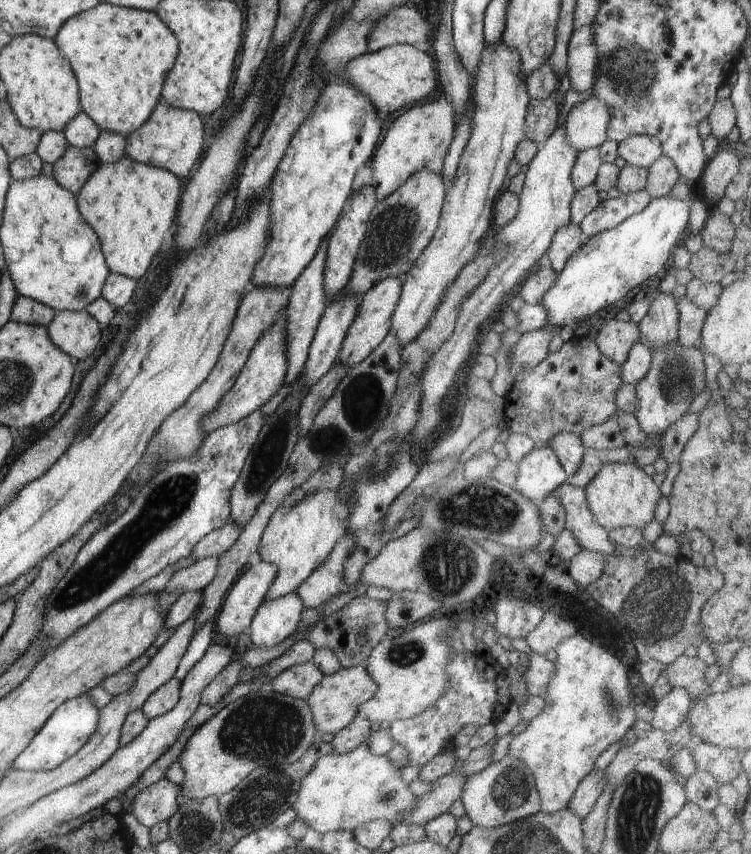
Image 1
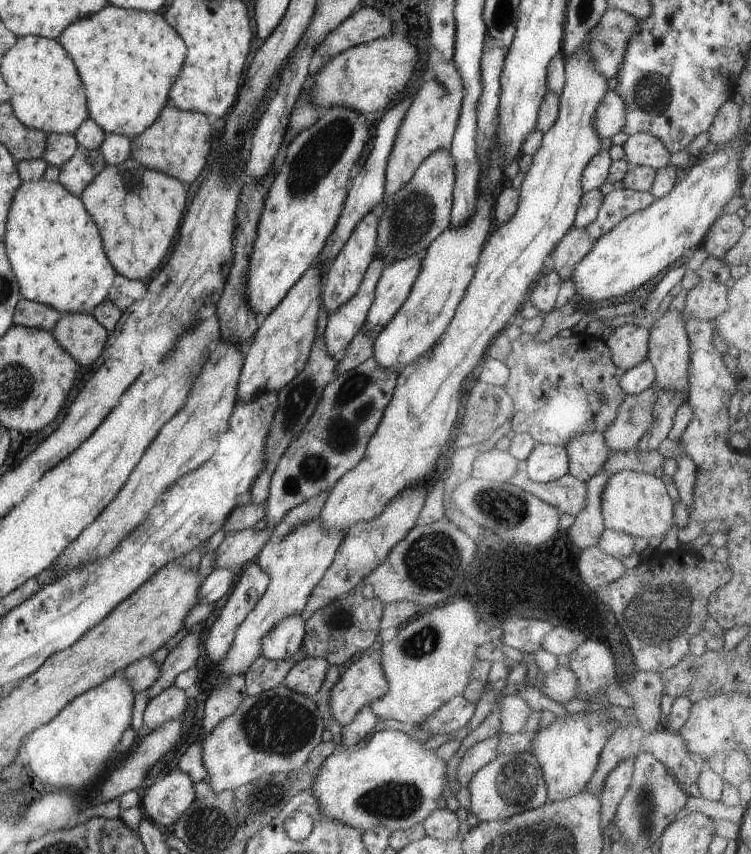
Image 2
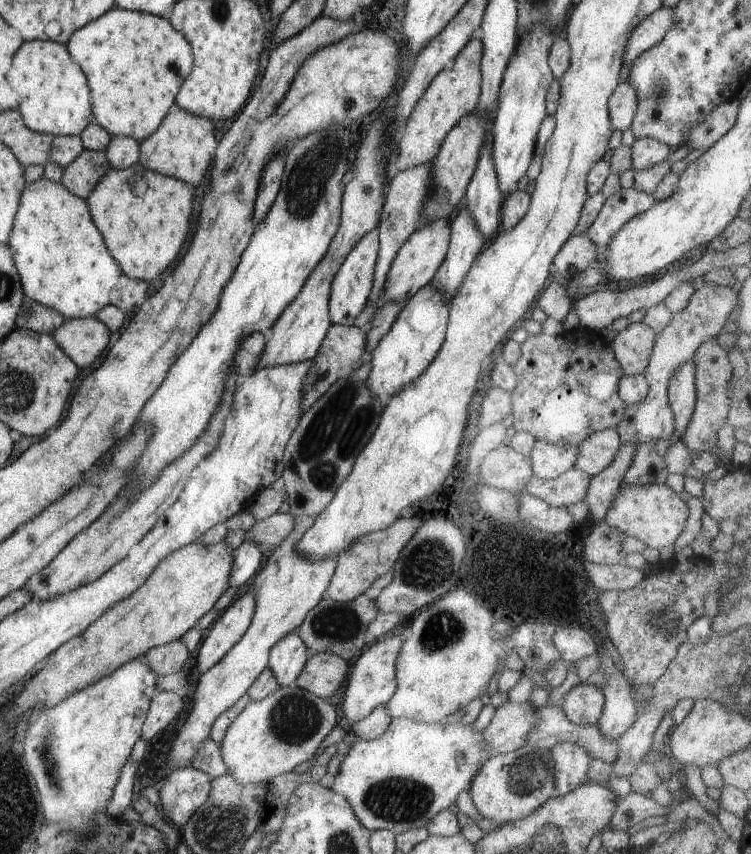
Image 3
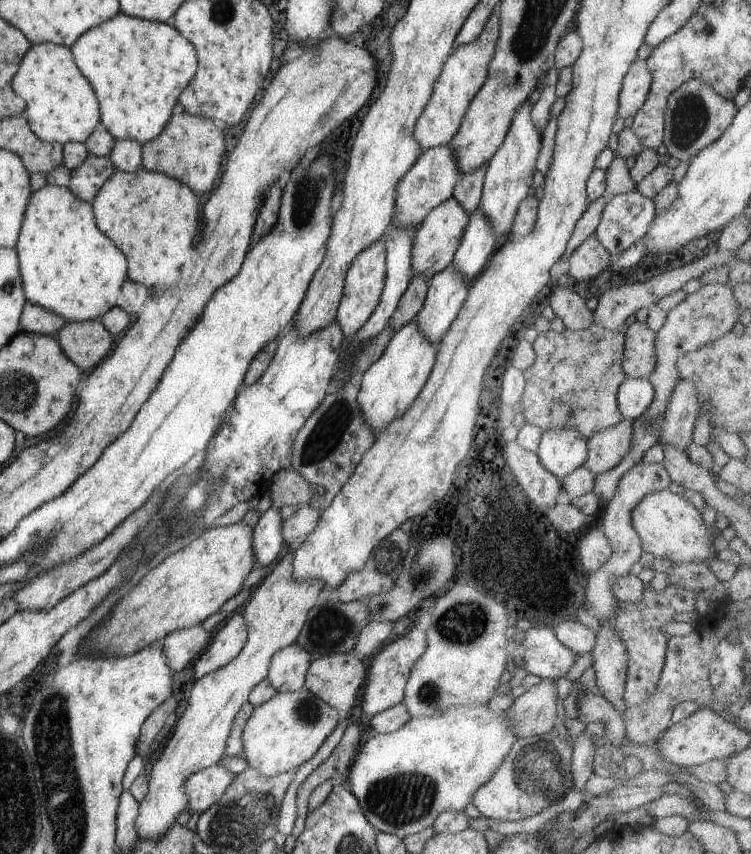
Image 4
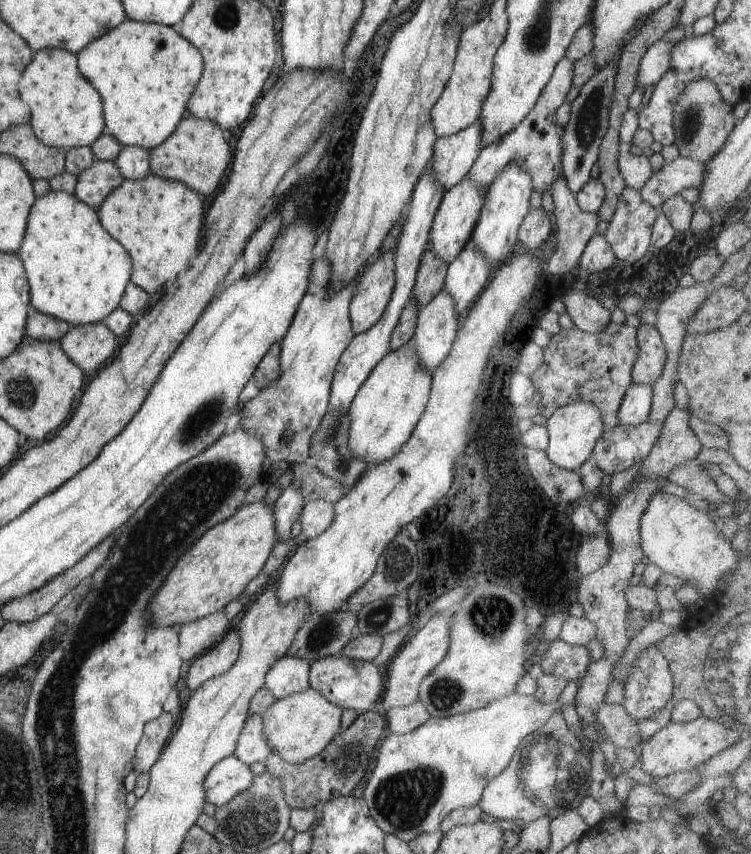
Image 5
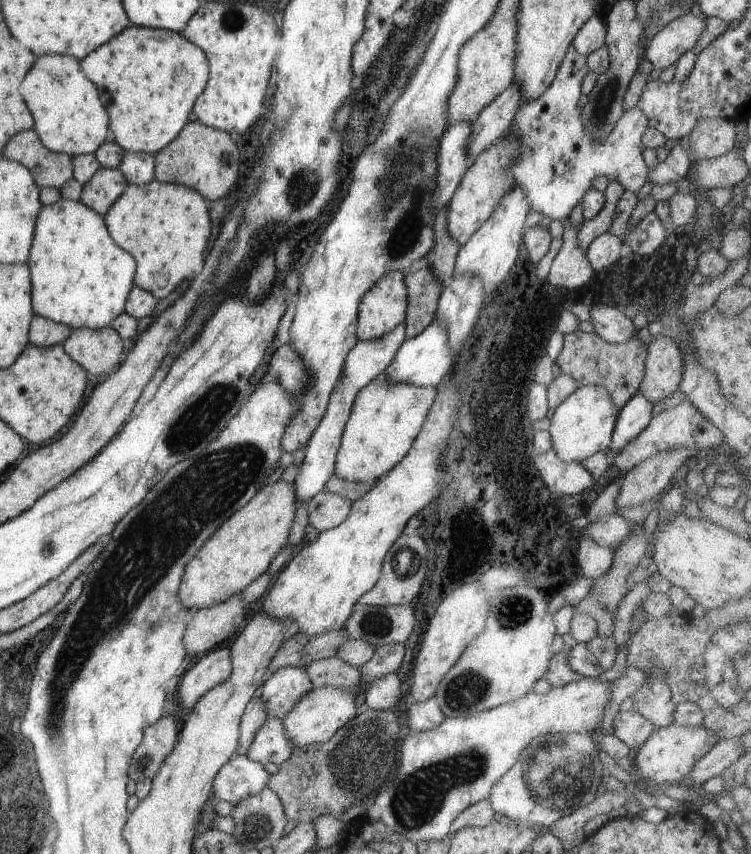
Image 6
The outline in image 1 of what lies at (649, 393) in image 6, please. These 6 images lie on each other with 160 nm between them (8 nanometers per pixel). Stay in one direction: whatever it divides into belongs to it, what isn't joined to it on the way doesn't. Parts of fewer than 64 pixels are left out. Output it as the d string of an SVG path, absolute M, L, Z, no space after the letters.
M610 320L597 334L595 342L598 350L620 367L628 360L634 344L641 341L640 328L631 321Z

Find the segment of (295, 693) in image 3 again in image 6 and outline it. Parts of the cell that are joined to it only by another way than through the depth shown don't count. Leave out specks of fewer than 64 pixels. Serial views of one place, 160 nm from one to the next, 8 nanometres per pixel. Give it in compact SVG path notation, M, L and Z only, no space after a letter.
M314 687L308 694L304 694L304 698L300 698L300 702L281 720L290 742L294 744L294 747L302 748L330 740L333 734L336 734L346 722L352 720L359 713L360 709L355 703L356 694L356 687L349 690Z

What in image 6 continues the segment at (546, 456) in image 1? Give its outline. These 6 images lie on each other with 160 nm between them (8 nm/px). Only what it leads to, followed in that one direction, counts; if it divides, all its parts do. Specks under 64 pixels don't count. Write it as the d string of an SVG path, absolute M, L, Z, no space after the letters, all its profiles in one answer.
M579 386L556 408L547 431L552 438L552 449L562 462L580 462L600 451L610 448L613 426L617 418L611 397L600 386Z

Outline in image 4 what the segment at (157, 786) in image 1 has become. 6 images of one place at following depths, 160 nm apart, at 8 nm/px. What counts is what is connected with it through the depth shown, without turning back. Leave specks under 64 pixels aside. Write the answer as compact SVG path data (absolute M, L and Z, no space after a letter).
M218 764L203 768L189 776L183 786L189 800L187 816L193 812L203 813L218 802L235 776L236 774Z

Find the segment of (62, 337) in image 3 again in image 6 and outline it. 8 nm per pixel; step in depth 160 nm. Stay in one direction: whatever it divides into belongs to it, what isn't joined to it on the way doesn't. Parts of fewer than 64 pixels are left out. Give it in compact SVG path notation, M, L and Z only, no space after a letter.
M109 327L100 330L72 329L71 336L61 346L95 381L116 371L127 356L123 339Z

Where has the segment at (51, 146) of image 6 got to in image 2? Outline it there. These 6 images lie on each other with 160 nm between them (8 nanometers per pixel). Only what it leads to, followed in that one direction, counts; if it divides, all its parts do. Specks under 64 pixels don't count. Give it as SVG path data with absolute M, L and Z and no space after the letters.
M32 35L18 38L18 42L6 52L6 58L2 60L2 74L6 74L6 84L14 92L10 100L14 114L24 126L45 132L47 135L52 133L73 134L89 117L84 85L73 60L70 60L70 55L62 48L57 39L36 38Z

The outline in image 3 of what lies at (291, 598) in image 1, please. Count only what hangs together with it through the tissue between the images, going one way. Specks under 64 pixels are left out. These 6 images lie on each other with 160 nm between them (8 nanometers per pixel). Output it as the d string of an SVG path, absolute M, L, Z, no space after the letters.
M297 631L281 638L269 652L269 667L276 675L279 686L295 686L295 680L310 658L310 650Z

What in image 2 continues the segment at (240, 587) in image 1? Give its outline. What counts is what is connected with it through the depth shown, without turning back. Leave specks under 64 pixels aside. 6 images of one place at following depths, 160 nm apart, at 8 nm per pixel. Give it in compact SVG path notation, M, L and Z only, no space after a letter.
M256 563L244 570L240 580L229 593L226 604L212 626L209 626L204 648L210 659L221 662L232 646L235 632L247 617L253 606L260 600L269 585L270 577Z

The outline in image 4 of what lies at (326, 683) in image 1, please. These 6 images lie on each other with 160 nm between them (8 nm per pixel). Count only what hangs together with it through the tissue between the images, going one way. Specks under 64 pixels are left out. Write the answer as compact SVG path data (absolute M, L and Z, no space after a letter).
M414 626L404 635L397 636L384 644L382 648L367 661L366 680L364 684L364 694L362 694L362 712L364 719L367 719L391 706L403 702L407 678L409 677L411 666L426 650L427 636L422 630L416 630Z

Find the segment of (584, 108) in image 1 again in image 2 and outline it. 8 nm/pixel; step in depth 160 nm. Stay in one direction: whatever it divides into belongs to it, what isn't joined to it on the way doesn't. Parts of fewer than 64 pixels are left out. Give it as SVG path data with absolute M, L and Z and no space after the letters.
M608 91L604 96L602 104L599 104L596 114L594 114L594 130L596 134L604 138L613 138L623 131L626 124L626 102L620 98L620 94L615 91Z

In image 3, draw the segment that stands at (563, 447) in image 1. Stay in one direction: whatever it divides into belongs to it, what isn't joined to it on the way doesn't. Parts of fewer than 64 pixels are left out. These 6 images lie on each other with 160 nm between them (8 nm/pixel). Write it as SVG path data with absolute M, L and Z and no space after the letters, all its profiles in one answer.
M615 428L596 431L577 446L578 456L573 468L593 477L615 459L621 444Z

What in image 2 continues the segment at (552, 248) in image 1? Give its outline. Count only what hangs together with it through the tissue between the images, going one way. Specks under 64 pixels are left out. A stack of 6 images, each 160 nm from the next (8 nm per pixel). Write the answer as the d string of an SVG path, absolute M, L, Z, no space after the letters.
M574 227L558 242L558 246L552 250L551 257L554 271L562 278L562 281L572 278L574 268L592 250L594 244L595 241L590 239L585 229Z

